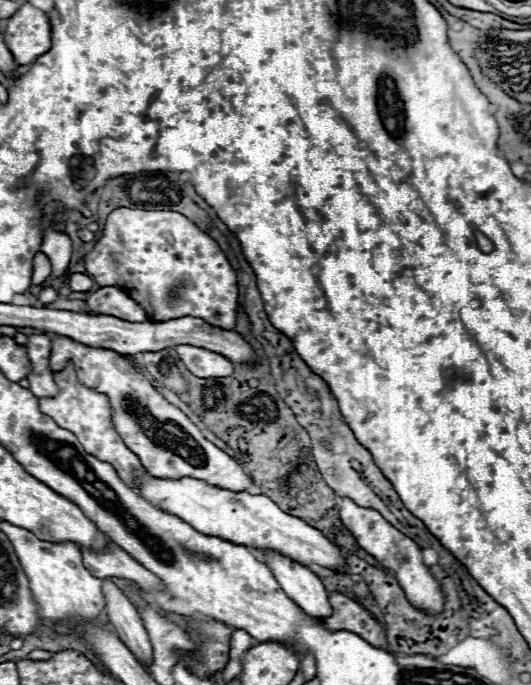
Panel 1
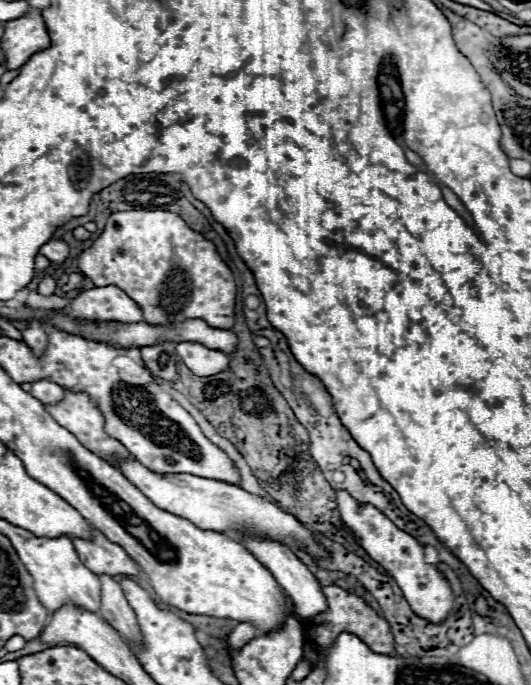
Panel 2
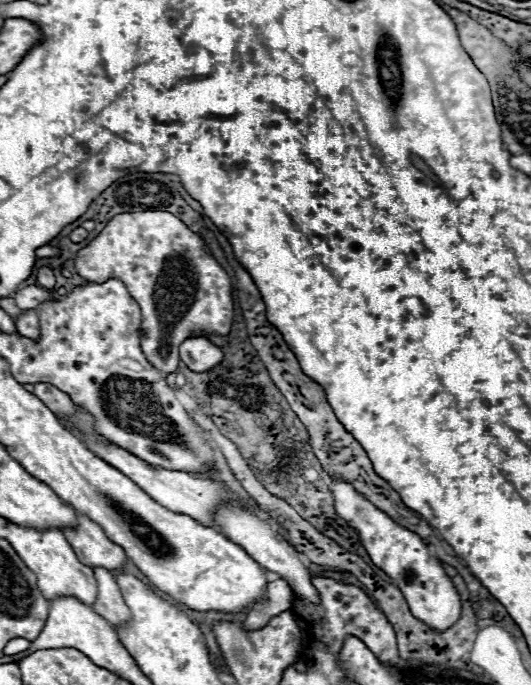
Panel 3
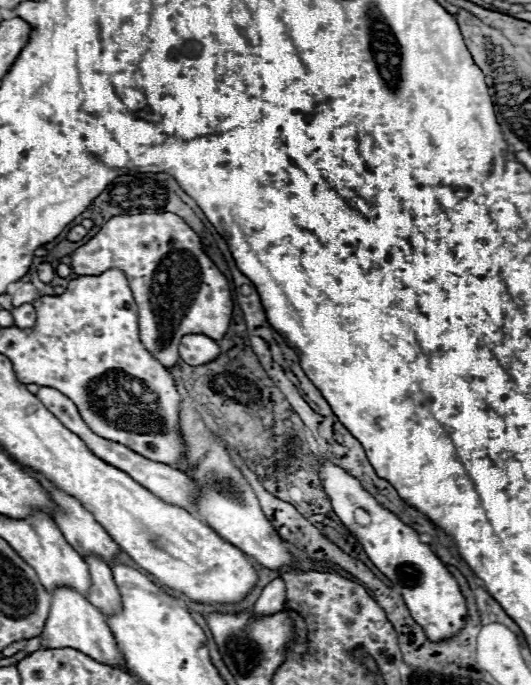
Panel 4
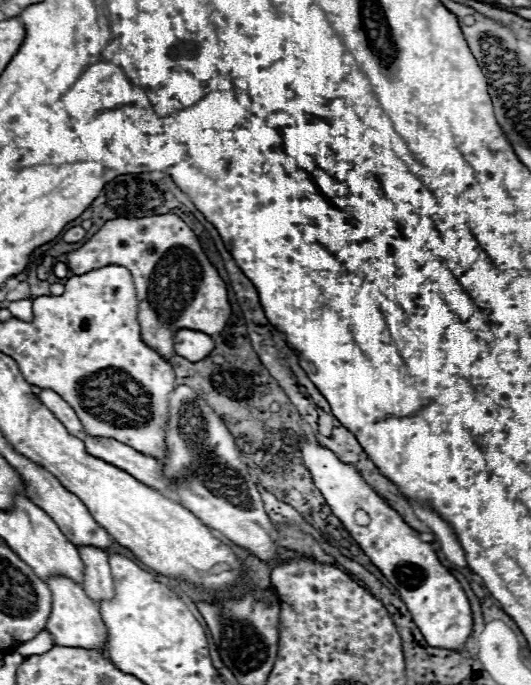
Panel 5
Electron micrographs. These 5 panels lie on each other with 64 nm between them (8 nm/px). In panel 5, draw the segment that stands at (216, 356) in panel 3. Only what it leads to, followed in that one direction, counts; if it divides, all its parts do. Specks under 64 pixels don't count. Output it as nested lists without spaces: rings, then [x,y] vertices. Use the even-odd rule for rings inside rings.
[[[180,330],[180,332],[176,332],[174,348],[176,348],[178,356],[182,356],[190,362],[198,362],[198,360],[204,360],[214,350],[214,340],[204,332]]]

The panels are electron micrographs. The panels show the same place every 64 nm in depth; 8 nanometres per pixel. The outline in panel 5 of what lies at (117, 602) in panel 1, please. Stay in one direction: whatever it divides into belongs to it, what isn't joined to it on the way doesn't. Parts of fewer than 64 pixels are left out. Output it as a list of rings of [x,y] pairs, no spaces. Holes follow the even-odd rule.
[[[82,546],[80,558],[86,566],[84,572],[84,590],[94,602],[114,598],[114,582],[108,566],[108,554],[94,546]]]

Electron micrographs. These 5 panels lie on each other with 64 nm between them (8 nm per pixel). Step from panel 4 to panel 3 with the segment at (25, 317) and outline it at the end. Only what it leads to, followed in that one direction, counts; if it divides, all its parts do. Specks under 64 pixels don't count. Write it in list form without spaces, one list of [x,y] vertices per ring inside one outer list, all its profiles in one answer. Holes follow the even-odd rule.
[[[24,310],[18,320],[16,320],[16,328],[22,336],[30,338],[30,340],[38,340],[40,336],[40,328],[38,328],[38,314],[36,310]]]

